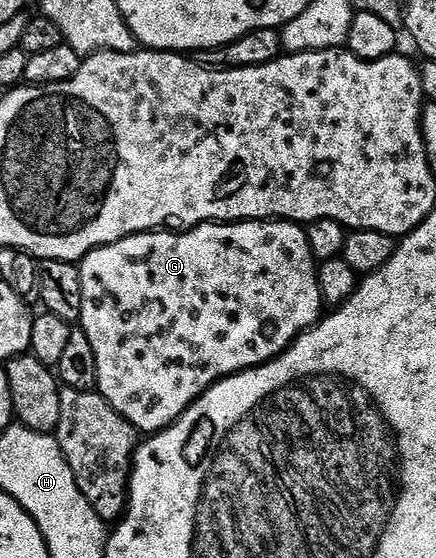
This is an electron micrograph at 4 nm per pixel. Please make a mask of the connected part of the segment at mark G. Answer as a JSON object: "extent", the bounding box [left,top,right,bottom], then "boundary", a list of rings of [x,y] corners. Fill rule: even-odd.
{"extent":[78,221,325,433],"boundary":[[[240,221],[238,223],[201,223],[197,227],[180,230],[180,235],[170,235],[170,230],[156,229],[154,231],[144,231],[141,235],[130,235],[116,243],[110,243],[104,247],[97,247],[88,253],[78,264],[81,273],[81,317],[79,323],[81,329],[85,333],[85,337],[89,337],[89,342],[93,344],[93,354],[97,356],[97,377],[99,378],[99,386],[97,388],[99,394],[105,397],[105,401],[109,401],[109,405],[113,405],[113,409],[117,409],[117,413],[121,413],[121,417],[125,417],[135,430],[140,433],[154,433],[156,431],[164,431],[170,423],[176,423],[185,413],[185,409],[189,409],[189,405],[195,402],[204,391],[209,390],[214,383],[221,379],[226,379],[228,375],[236,375],[239,371],[247,371],[251,367],[260,367],[263,363],[268,363],[271,359],[275,359],[281,352],[287,350],[303,332],[315,326],[319,322],[325,311],[325,304],[321,297],[321,289],[319,288],[319,269],[315,254],[309,249],[309,241],[307,240],[307,232],[298,223],[288,223],[286,221]]]}

